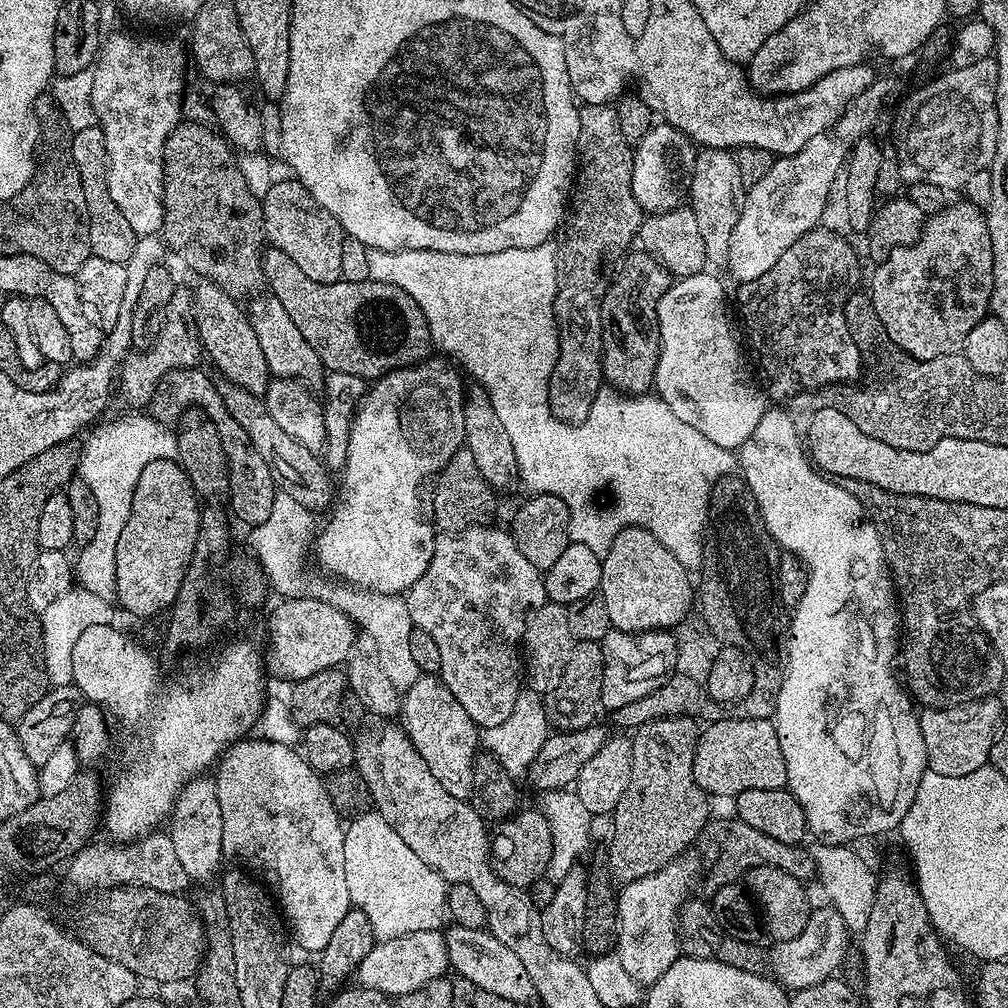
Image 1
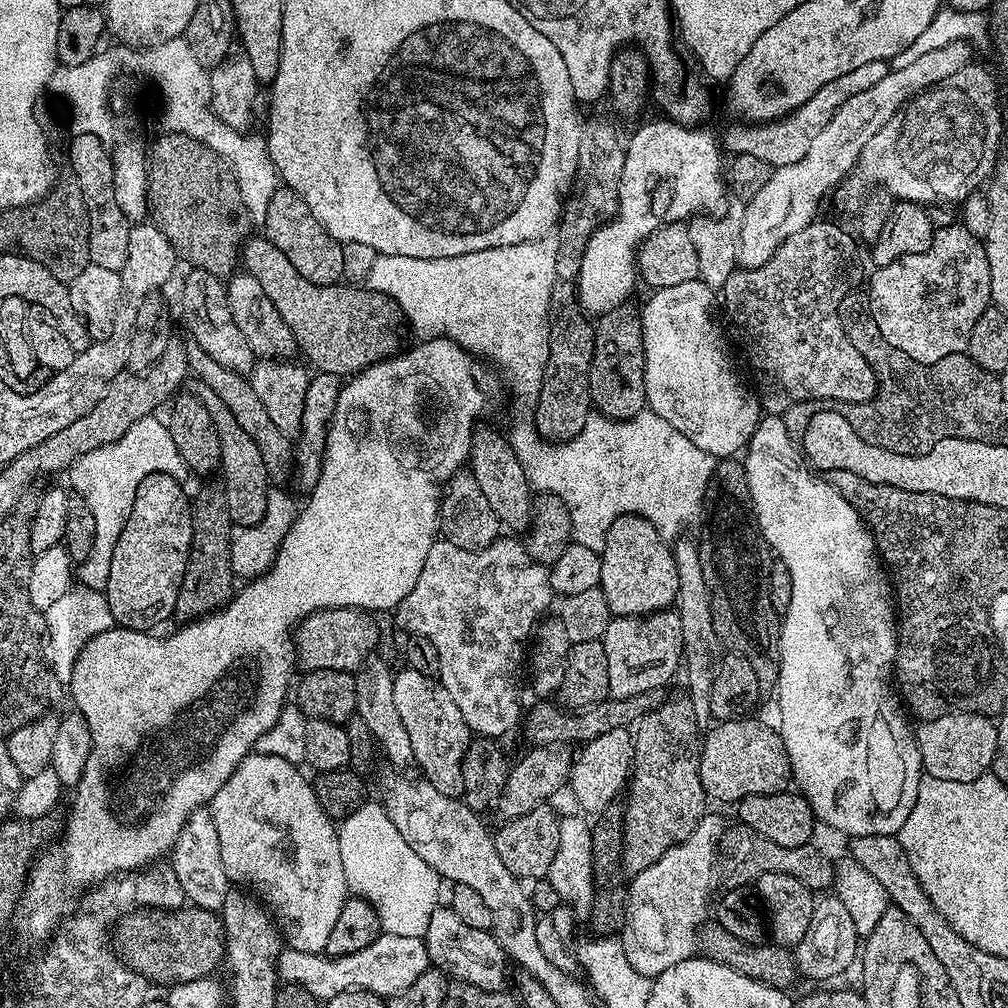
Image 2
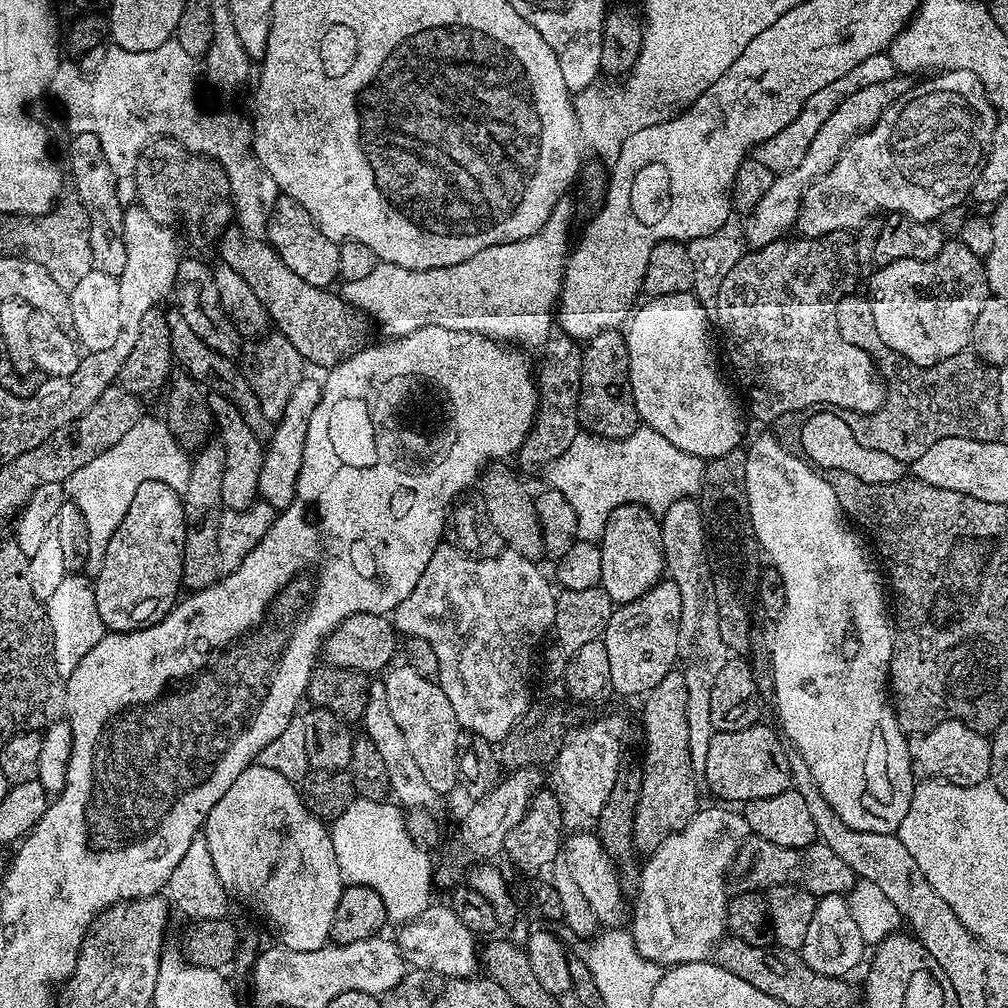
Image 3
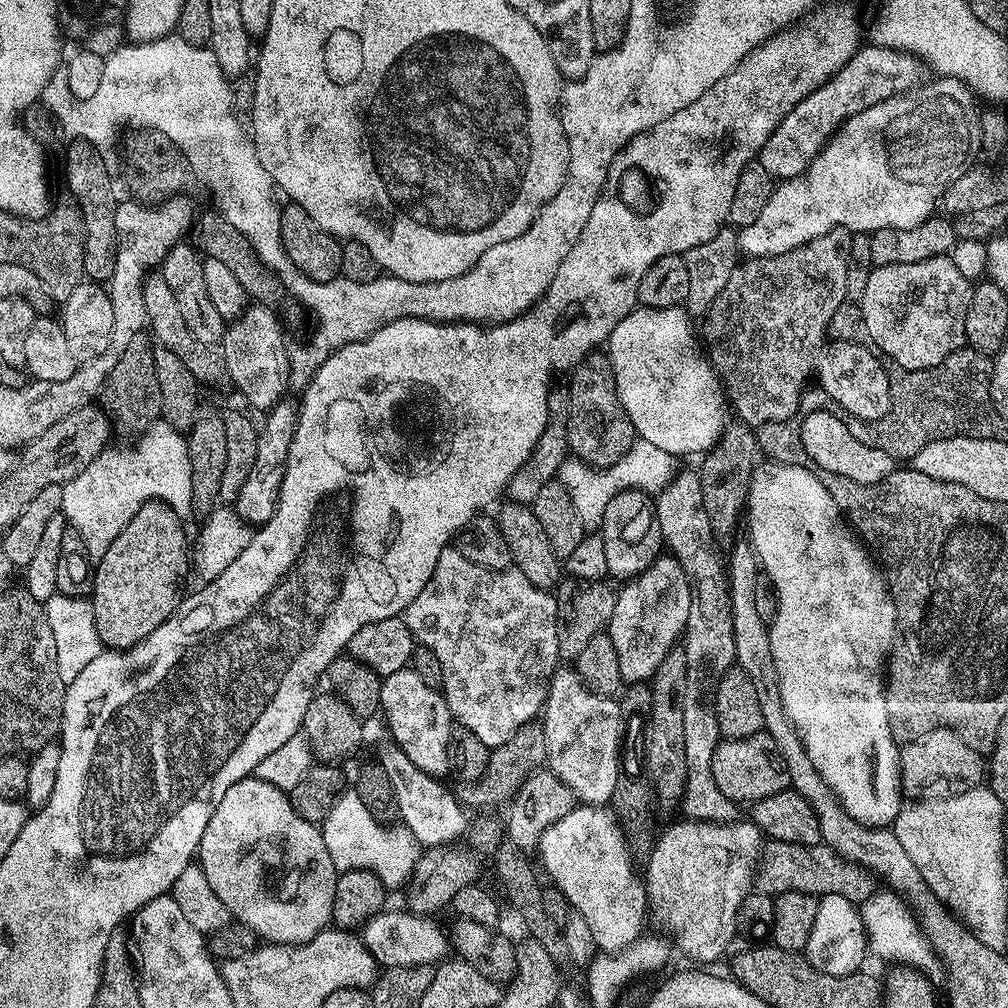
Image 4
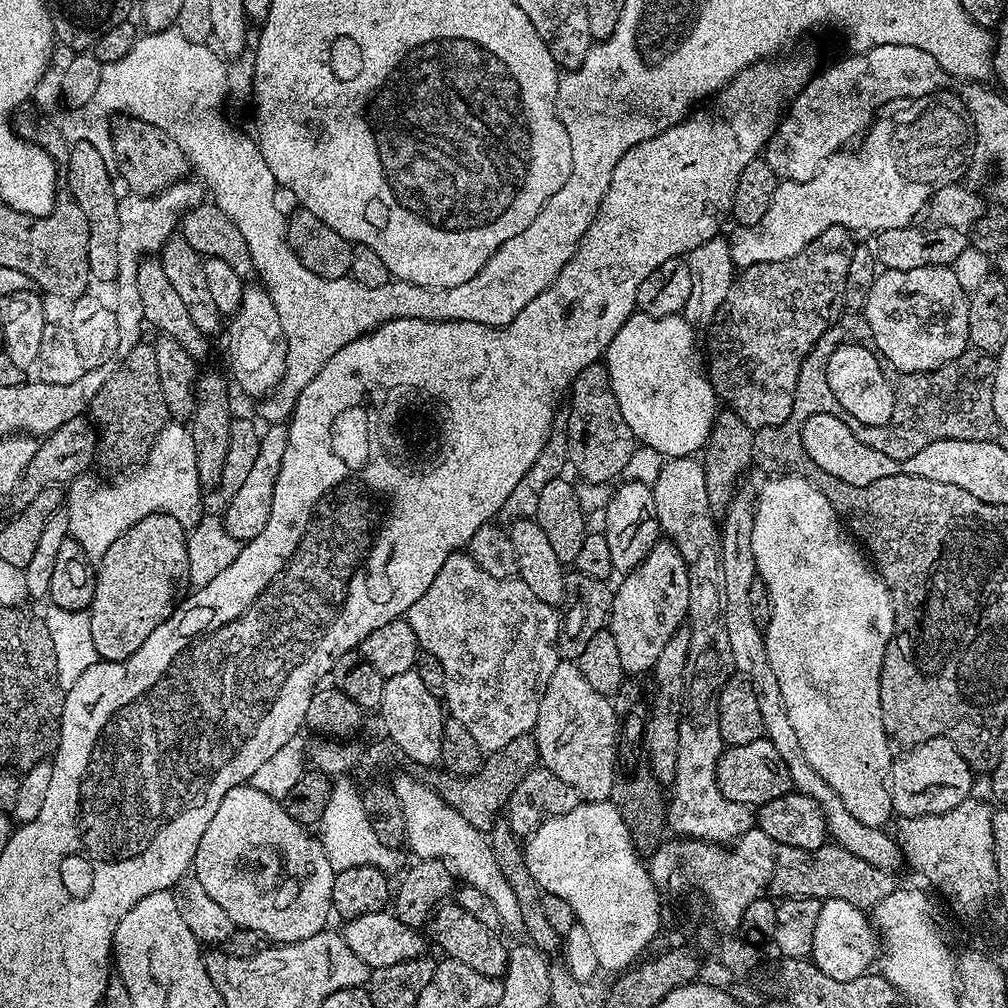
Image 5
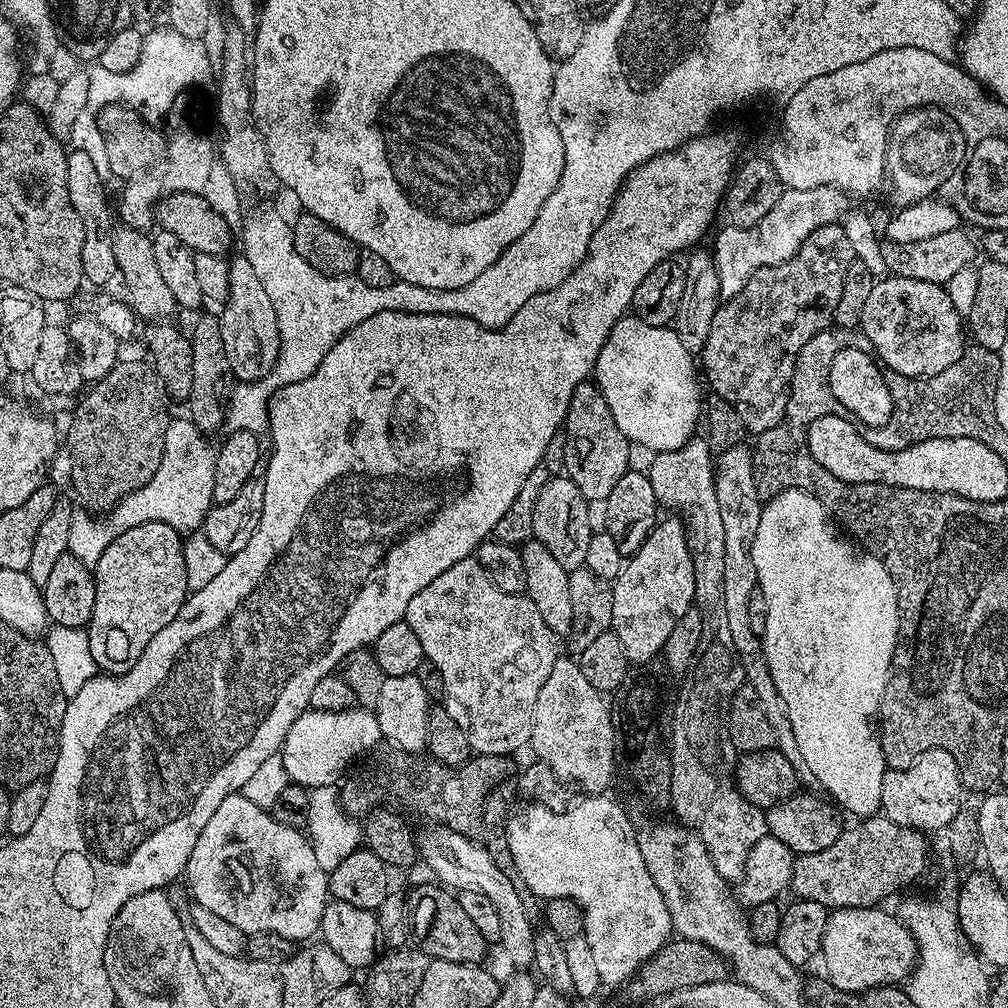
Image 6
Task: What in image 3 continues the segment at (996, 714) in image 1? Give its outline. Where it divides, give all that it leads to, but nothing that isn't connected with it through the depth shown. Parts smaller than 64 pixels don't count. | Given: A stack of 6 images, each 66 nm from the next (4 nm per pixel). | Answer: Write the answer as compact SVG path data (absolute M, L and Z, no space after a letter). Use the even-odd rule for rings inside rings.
M947 720L928 732L913 735L908 742L912 766L921 777L958 786L983 784L990 774L991 739L981 729L963 720Z

